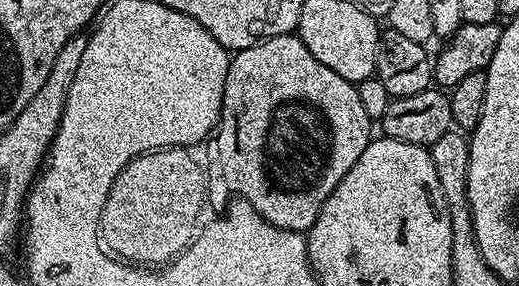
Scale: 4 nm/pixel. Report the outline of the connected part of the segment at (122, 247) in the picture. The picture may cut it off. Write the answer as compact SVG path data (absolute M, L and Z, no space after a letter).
M183 147L146 151L119 172L116 186L108 200L108 212L104 214L104 232L113 255L138 266L163 266L185 251L197 237L200 214L206 202L206 176L203 167L200 168L190 152Z

